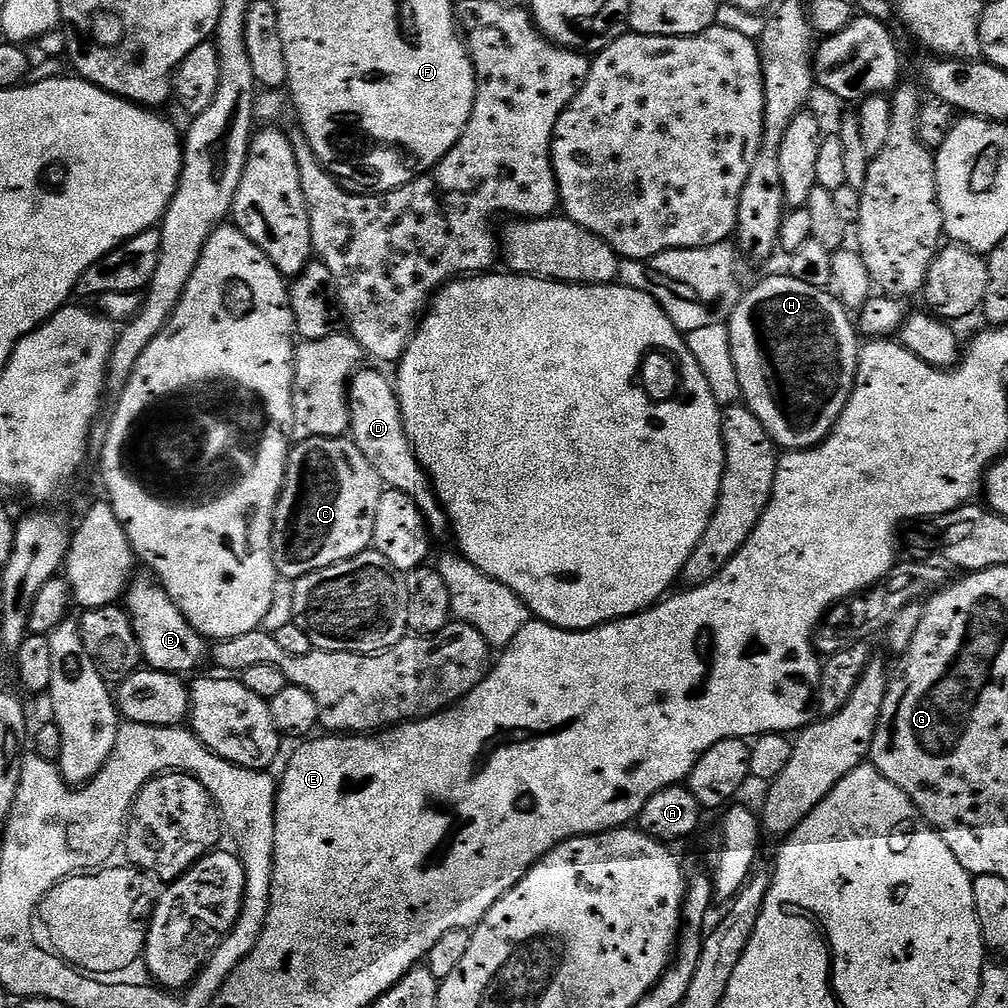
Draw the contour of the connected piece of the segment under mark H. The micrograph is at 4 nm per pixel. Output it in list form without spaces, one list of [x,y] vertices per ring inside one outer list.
[[[781,274],[766,277],[749,292],[747,289],[728,317],[730,354],[734,358],[743,403],[762,422],[777,449],[799,450],[821,444],[832,433],[832,427],[852,396],[862,340],[853,317],[851,320],[848,316],[851,316],[849,309],[831,291],[806,286],[798,278]]]

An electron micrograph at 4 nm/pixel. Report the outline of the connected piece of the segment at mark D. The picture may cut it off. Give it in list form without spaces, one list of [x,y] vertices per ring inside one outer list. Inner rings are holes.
[[[364,366],[348,381],[348,427],[350,439],[362,450],[362,458],[374,466],[381,485],[398,490],[418,506],[431,539],[440,540],[450,532],[450,521],[436,497],[432,480],[418,462],[402,418],[400,403],[396,397],[393,381],[380,372]]]

